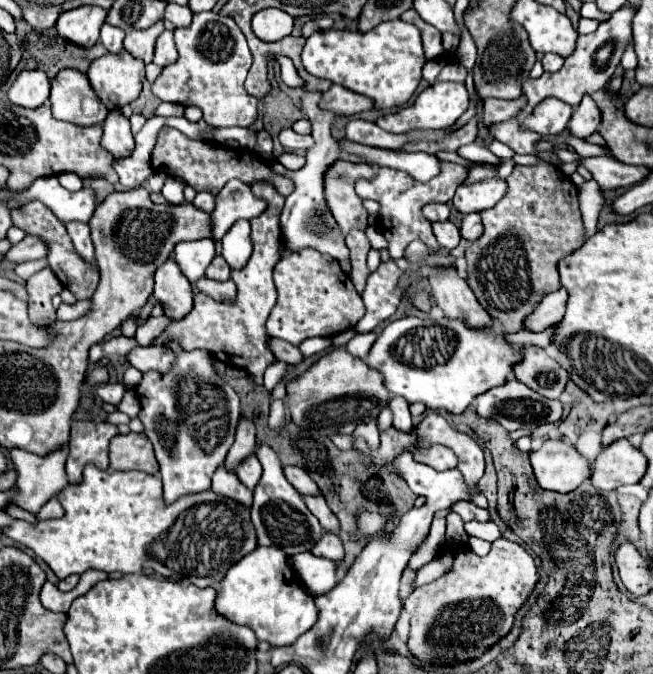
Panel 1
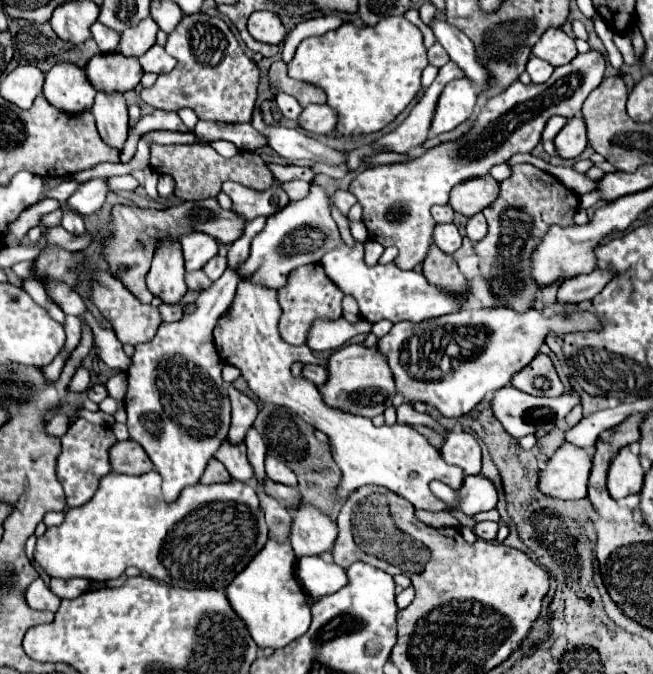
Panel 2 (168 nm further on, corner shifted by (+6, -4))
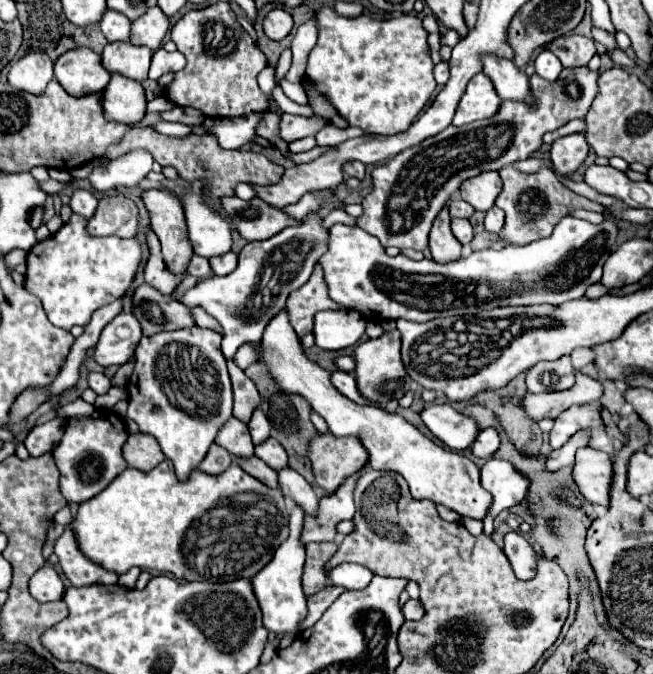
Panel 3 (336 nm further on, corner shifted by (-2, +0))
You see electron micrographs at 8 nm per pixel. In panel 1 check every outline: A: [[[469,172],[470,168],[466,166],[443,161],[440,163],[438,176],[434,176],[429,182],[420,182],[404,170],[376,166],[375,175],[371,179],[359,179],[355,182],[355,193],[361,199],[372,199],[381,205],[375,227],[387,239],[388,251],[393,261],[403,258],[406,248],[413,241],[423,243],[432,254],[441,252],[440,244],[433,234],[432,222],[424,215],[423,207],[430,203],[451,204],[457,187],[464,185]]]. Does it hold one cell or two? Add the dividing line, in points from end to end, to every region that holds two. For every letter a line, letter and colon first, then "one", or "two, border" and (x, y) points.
A: one

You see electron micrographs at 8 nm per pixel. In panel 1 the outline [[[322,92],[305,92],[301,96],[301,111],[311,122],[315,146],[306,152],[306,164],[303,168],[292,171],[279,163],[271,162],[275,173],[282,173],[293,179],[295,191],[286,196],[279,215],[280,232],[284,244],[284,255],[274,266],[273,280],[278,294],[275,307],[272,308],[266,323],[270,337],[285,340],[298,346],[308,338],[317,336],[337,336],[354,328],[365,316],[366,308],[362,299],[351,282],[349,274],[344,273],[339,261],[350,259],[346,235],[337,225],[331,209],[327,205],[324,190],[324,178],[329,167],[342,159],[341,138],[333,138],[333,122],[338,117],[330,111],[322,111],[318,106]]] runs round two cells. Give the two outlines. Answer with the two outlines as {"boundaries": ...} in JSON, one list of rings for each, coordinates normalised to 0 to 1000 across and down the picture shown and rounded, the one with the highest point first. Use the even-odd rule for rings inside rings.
{"boundaries":[[[[467,136],[461,142],[461,165],[467,169],[469,177],[476,181],[479,208],[482,217],[476,217],[469,226],[469,243],[464,249],[447,254],[427,242],[427,239],[415,240],[417,252],[421,257],[432,257],[441,264],[449,266],[452,283],[444,291],[438,291],[435,304],[427,319],[429,344],[432,361],[435,362],[435,375],[462,374],[466,369],[478,369],[490,377],[499,377],[515,386],[522,387],[536,384],[536,371],[531,366],[530,349],[525,349],[522,340],[516,334],[507,310],[501,304],[496,282],[496,264],[504,248],[516,237],[524,236],[527,223],[524,223],[522,205],[510,205],[507,194],[511,196],[510,181],[518,174],[508,171],[505,165],[493,165],[487,157],[492,150],[493,136]]],[[[478,369],[435,375],[420,395],[417,411],[426,436],[424,450],[407,479],[409,493],[417,501],[458,515],[472,501],[516,499],[542,487],[559,469],[554,438],[547,435],[534,407],[524,402],[515,383]]]]}

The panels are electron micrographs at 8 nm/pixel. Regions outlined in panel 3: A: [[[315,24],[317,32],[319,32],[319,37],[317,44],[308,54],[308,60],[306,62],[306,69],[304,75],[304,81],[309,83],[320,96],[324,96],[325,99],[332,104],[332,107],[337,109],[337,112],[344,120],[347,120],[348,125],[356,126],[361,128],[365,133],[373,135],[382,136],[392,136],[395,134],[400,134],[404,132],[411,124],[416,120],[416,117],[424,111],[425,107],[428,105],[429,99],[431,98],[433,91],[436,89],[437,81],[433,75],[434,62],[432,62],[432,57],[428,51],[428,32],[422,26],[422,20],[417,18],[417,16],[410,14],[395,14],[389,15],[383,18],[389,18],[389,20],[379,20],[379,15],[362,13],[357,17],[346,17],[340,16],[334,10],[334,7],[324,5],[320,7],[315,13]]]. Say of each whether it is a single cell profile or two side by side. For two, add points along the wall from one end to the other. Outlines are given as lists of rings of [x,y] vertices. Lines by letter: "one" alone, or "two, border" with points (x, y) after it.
A: one

